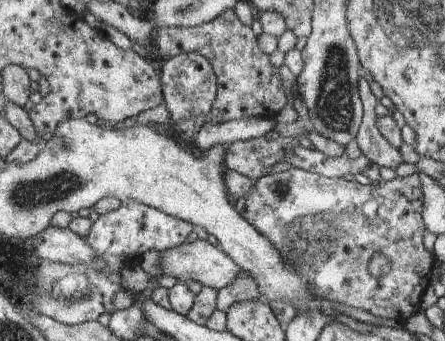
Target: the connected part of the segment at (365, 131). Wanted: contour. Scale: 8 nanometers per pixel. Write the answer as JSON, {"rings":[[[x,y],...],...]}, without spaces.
{"rings":[[[359,78],[358,93],[363,103],[363,120],[356,136],[361,153],[379,168],[397,169],[402,161],[402,154],[391,146],[378,130],[375,107],[377,99],[370,89],[369,78]]]}

